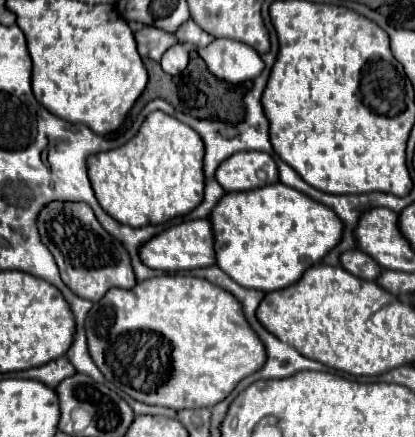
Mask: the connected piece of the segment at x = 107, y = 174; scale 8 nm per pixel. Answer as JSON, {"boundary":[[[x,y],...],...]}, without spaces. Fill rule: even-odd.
{"boundary":[[[154,111],[146,117],[138,135],[130,139],[126,145],[106,153],[92,155],[88,159],[88,175],[92,181],[92,189],[98,197],[98,203],[108,215],[112,215],[122,225],[146,227],[146,225],[168,223],[174,217],[184,217],[192,209],[196,209],[196,205],[200,205],[200,201],[204,199],[202,165],[204,165],[204,141],[200,139],[200,135],[182,121],[162,111]]]}

